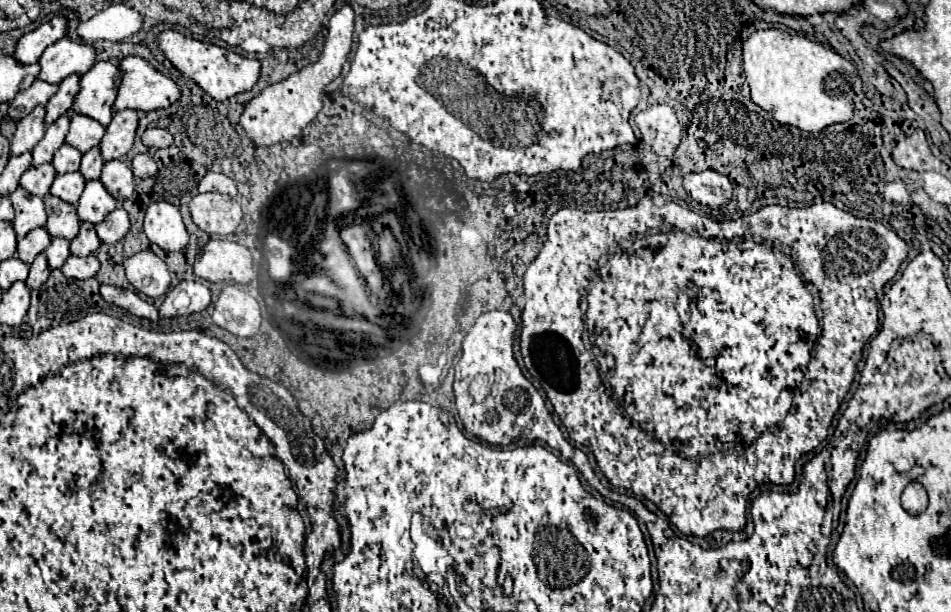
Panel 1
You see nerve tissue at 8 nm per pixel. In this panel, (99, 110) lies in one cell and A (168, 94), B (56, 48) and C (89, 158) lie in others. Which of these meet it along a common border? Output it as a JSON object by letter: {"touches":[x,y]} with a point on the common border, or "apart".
{"A":{"touches":[117,88]},"B":{"touches":[88,70]},"C":"apart"}

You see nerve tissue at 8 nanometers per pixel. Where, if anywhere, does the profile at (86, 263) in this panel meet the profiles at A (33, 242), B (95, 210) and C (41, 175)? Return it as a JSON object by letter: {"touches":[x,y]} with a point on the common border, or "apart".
{"A":"apart","B":"apart","C":"apart"}

